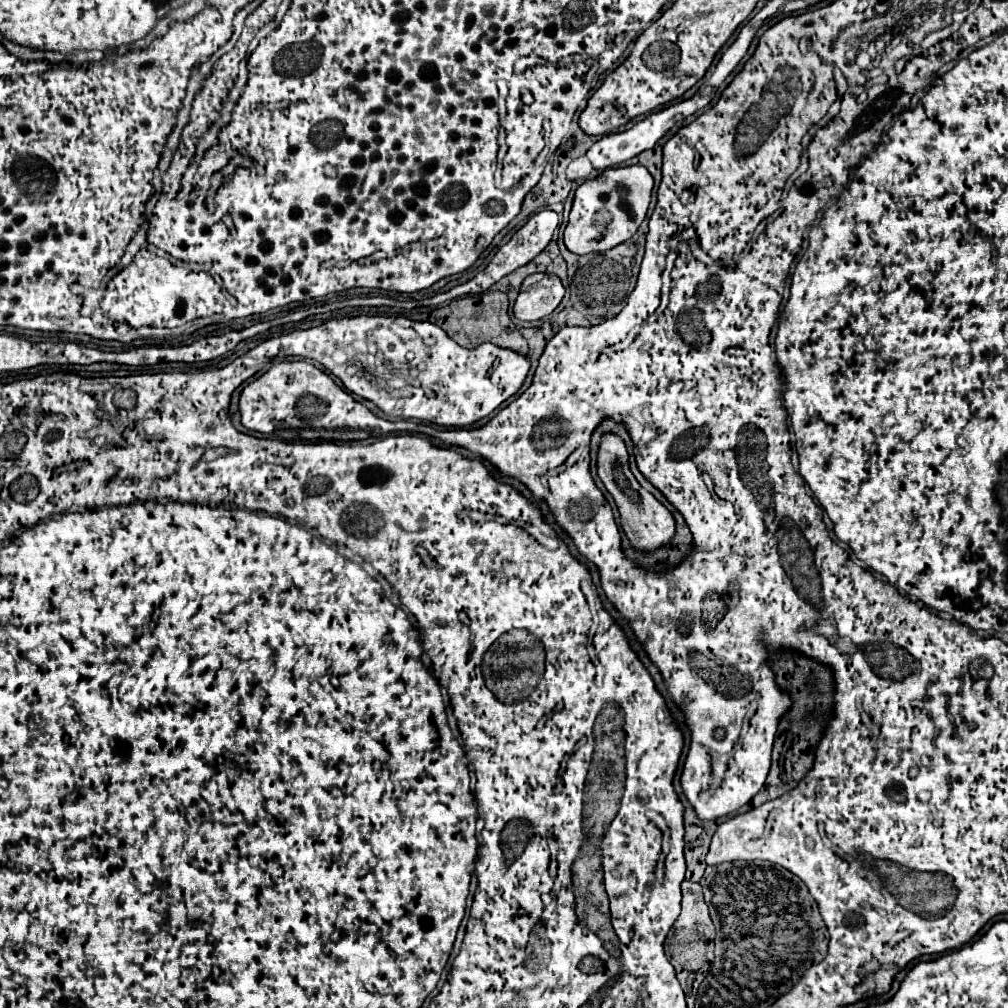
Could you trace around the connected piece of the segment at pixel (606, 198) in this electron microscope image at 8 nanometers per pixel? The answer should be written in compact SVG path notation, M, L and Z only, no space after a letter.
M641 164L607 168L597 178L585 180L573 200L569 222L564 231L564 244L573 254L607 252L629 240L645 220L653 192L653 176Z

